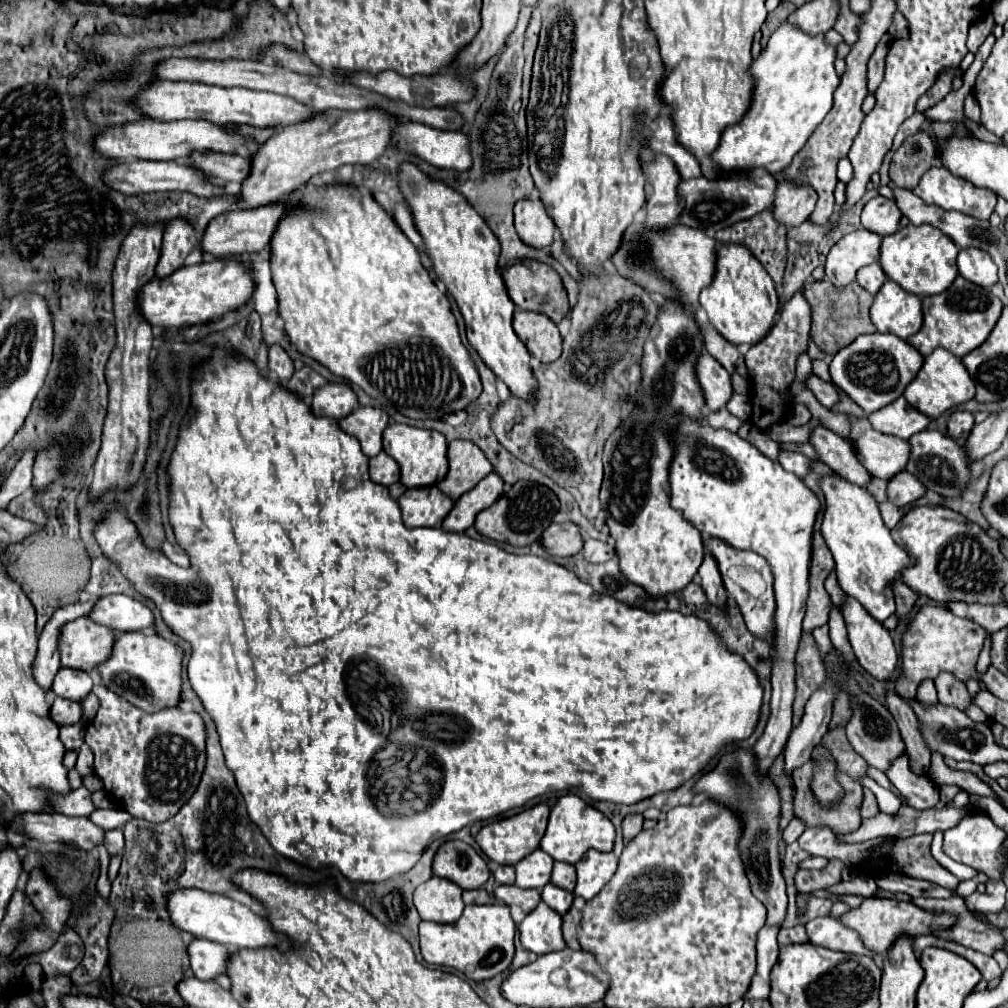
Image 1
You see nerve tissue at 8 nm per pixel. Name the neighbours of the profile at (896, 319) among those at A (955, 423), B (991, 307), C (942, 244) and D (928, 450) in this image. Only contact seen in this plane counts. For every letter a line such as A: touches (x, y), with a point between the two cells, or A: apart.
A: apart
B: touches (922, 321)
C: touches (904, 288)
D: apart

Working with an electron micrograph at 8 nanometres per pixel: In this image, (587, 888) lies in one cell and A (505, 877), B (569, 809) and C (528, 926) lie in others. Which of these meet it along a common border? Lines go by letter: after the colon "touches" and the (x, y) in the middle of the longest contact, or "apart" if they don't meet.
A: apart
B: touches (592, 848)
C: apart

